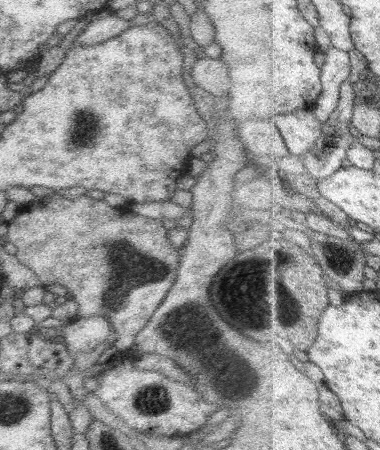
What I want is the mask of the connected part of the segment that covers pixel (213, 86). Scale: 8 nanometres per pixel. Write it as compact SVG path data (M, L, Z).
M199 58L190 70L190 76L197 87L214 96L226 94L230 80L228 80L224 62L212 60L212 58Z

